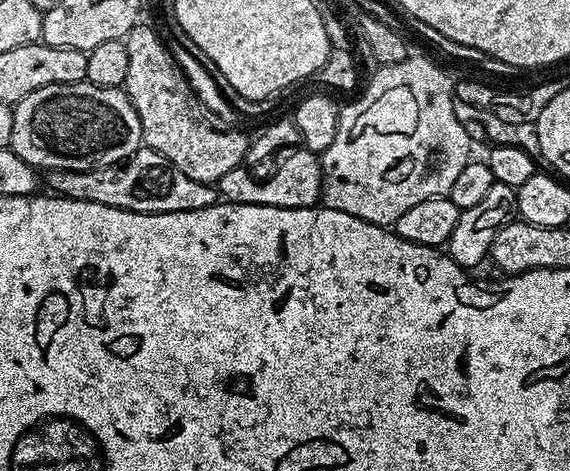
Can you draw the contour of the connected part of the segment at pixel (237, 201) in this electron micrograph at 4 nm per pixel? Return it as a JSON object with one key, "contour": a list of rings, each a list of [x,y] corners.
{"contour":[[[289,147],[279,154],[272,167],[269,177],[255,177],[252,174],[255,172],[244,165],[234,167],[234,171],[226,171],[218,183],[219,196],[233,205],[269,205],[283,209],[311,209],[321,200],[324,174],[320,172],[317,154],[303,147]]]}

